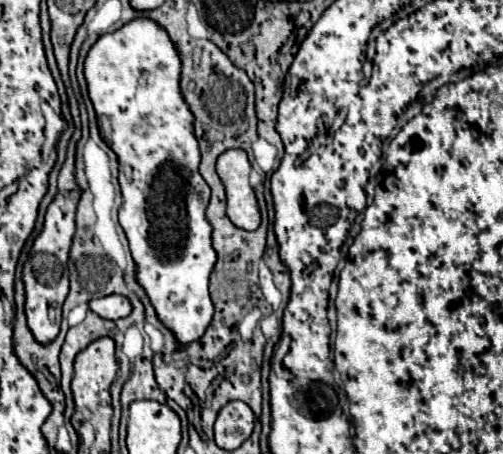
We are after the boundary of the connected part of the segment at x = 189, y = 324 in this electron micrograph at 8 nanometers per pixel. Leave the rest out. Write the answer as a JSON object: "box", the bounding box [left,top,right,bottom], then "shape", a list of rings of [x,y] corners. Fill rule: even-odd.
{"box":[85,19,217,349],"shape":[[[135,19],[113,33],[101,35],[91,47],[85,63],[87,89],[97,113],[97,125],[103,129],[103,139],[115,151],[119,161],[119,185],[123,195],[119,223],[137,267],[135,279],[145,289],[157,319],[175,335],[179,349],[183,349],[201,339],[211,323],[213,303],[209,297],[209,275],[217,255],[211,247],[211,225],[205,219],[211,189],[203,177],[199,177],[197,167],[201,155],[191,129],[193,115],[179,93],[179,53],[175,53],[175,45],[171,45],[171,39],[155,25],[155,21]],[[143,33],[149,33],[149,37],[141,39],[139,35]]]}

